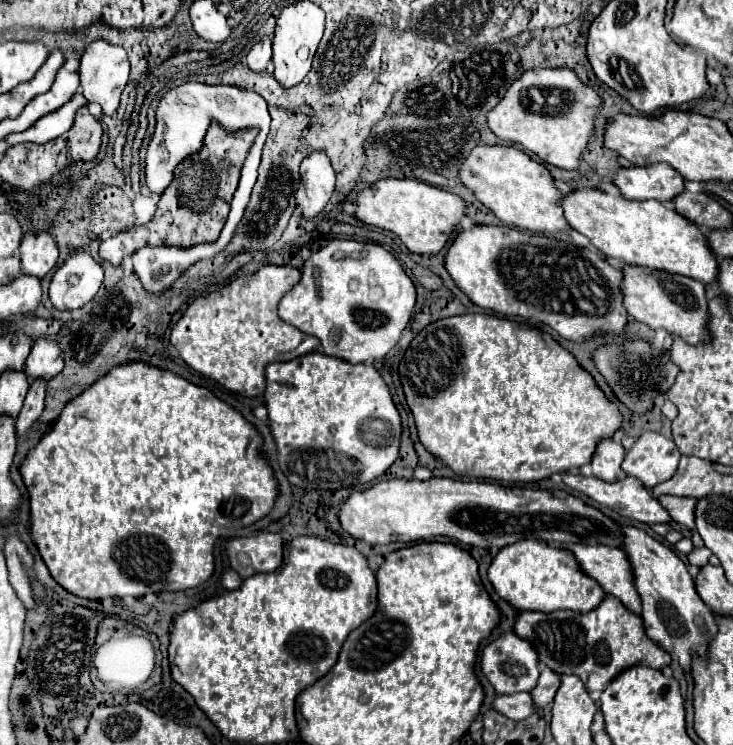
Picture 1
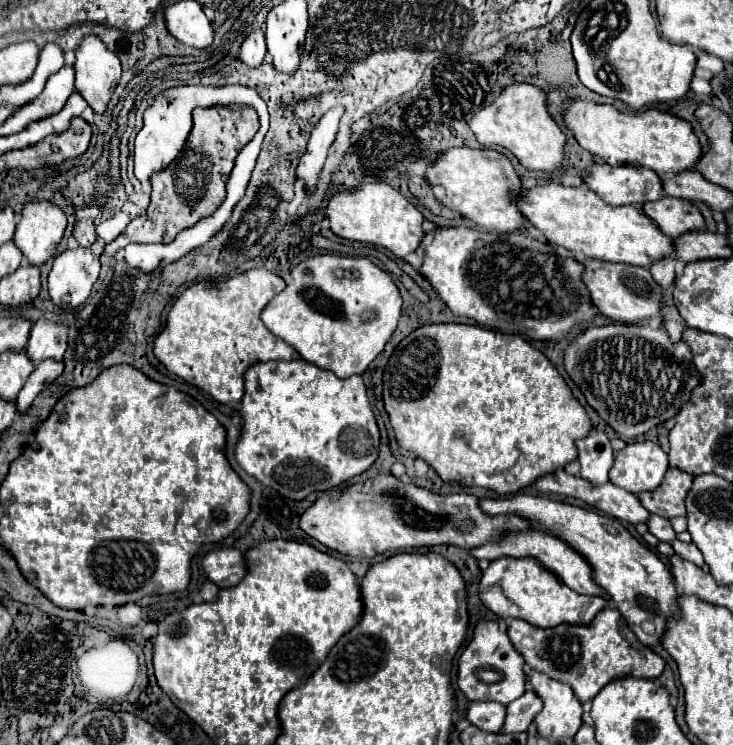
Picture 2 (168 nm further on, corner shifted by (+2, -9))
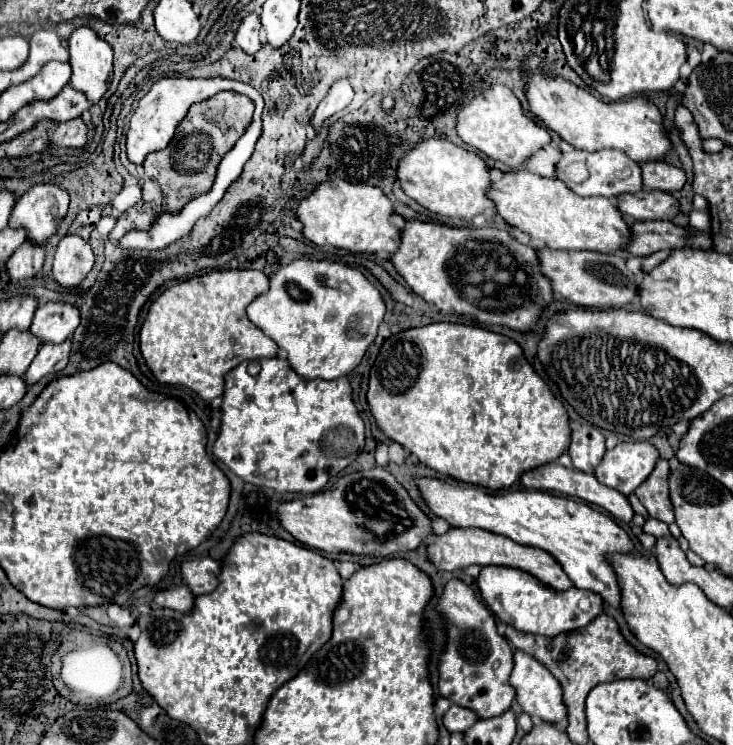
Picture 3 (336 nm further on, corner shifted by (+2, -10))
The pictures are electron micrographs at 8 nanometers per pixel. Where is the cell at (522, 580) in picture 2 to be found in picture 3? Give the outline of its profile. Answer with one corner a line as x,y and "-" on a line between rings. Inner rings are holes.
483,566
477,578
479,592
491,612
505,624
539,636
557,636
561,632
573,632
585,628
597,614
603,612
603,598
591,590
553,590
551,586
541,584
533,574
507,568
507,566

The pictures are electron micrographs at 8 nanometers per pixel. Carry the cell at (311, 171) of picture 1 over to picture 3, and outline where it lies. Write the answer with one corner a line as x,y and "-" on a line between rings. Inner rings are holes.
341,80
341,82
335,82
331,88
329,88
329,94
323,98
323,102
319,104
319,108
315,110
311,122
313,122
313,128
315,132
321,130
323,122
329,120
331,116
339,114
341,110
345,110
353,100
353,90
349,86
347,80

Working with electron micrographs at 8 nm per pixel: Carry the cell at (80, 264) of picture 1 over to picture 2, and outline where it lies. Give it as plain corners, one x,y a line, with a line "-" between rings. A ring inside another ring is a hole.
87,247
65,249
49,271
49,295
59,307
79,307
99,277
99,259

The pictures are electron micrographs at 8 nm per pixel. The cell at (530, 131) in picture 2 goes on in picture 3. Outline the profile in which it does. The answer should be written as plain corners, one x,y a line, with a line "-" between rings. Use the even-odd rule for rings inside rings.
503,84
485,90
479,94
479,98
473,98
473,102
465,106
461,114
457,114
457,132
465,144
481,150
493,160
507,164
509,168
521,168
537,150
551,142
549,130
525,116
517,96

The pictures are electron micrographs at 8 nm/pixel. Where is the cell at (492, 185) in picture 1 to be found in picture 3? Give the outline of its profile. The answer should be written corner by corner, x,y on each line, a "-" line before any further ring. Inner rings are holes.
431,138
429,142
421,142
421,146
415,146
405,158
401,158
397,178
405,194
415,198
427,210
449,218
471,220
487,210
497,212
493,200
485,194
493,184
489,172
491,168
479,154
455,146
447,140

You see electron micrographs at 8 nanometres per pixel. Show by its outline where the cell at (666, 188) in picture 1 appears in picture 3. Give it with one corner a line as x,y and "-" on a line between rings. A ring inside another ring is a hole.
575,150
561,154
561,160
557,162
557,178
567,182
567,186
579,196
617,198
621,194
635,194
643,190
641,166
637,166
637,162
633,162
627,154
621,154
621,150
601,150
593,154

